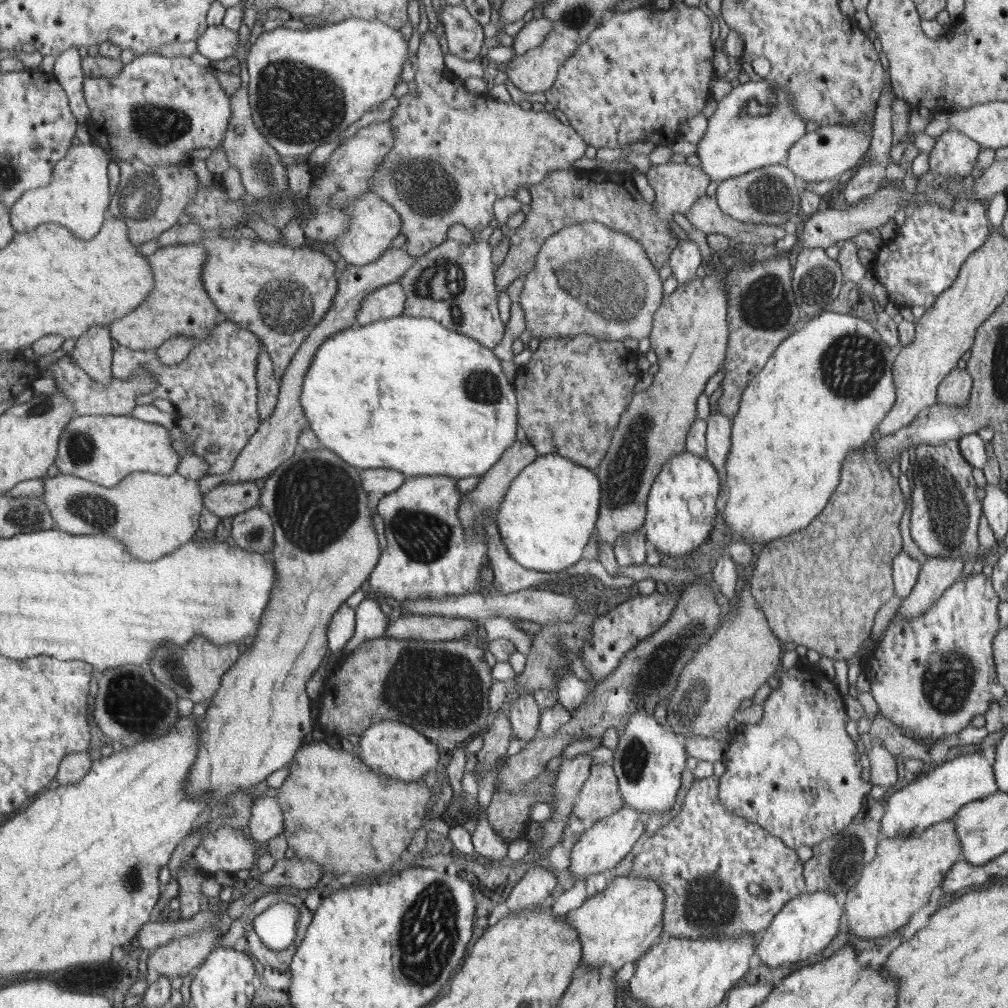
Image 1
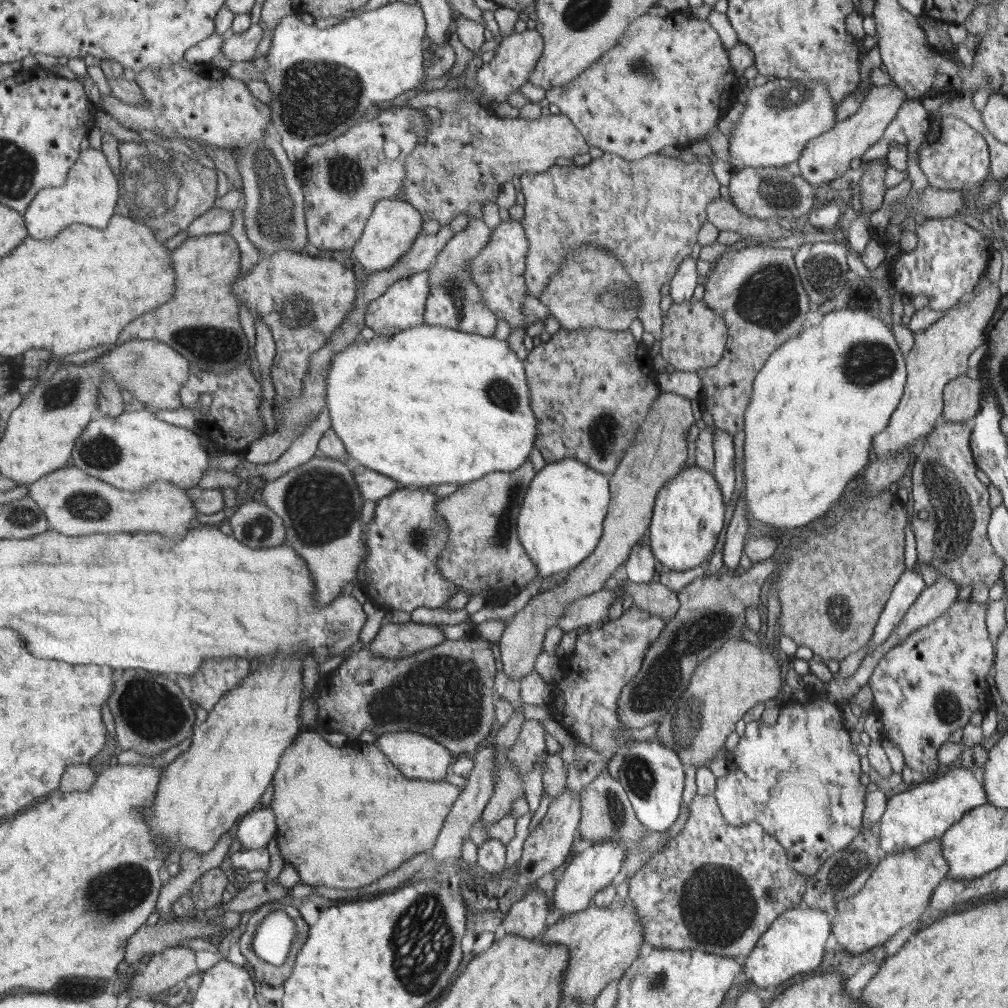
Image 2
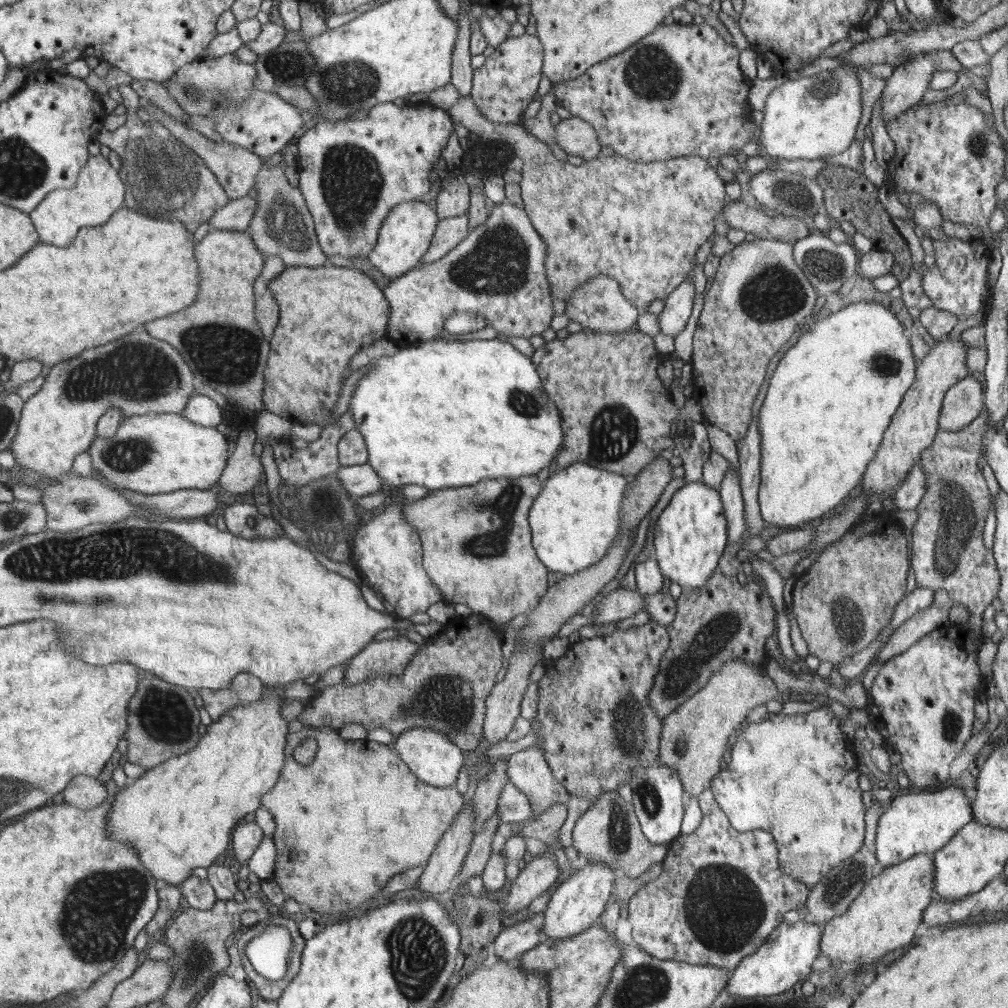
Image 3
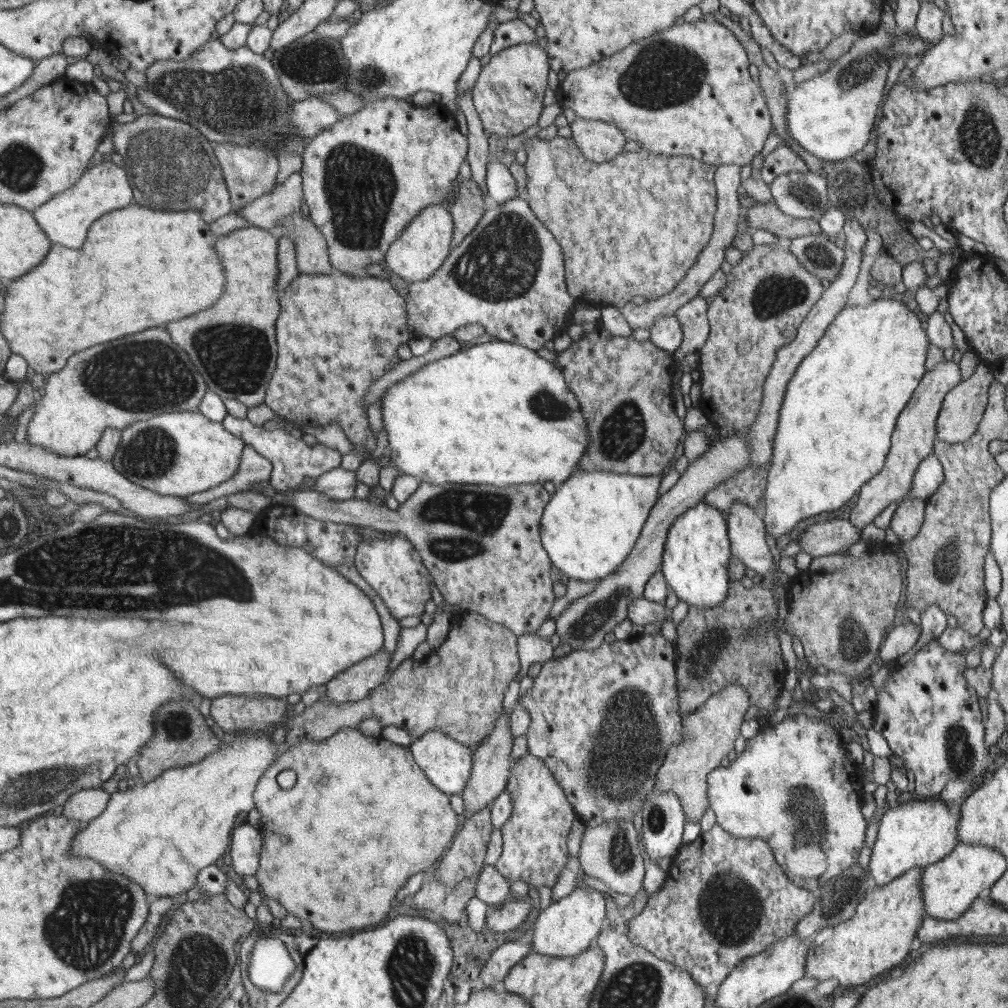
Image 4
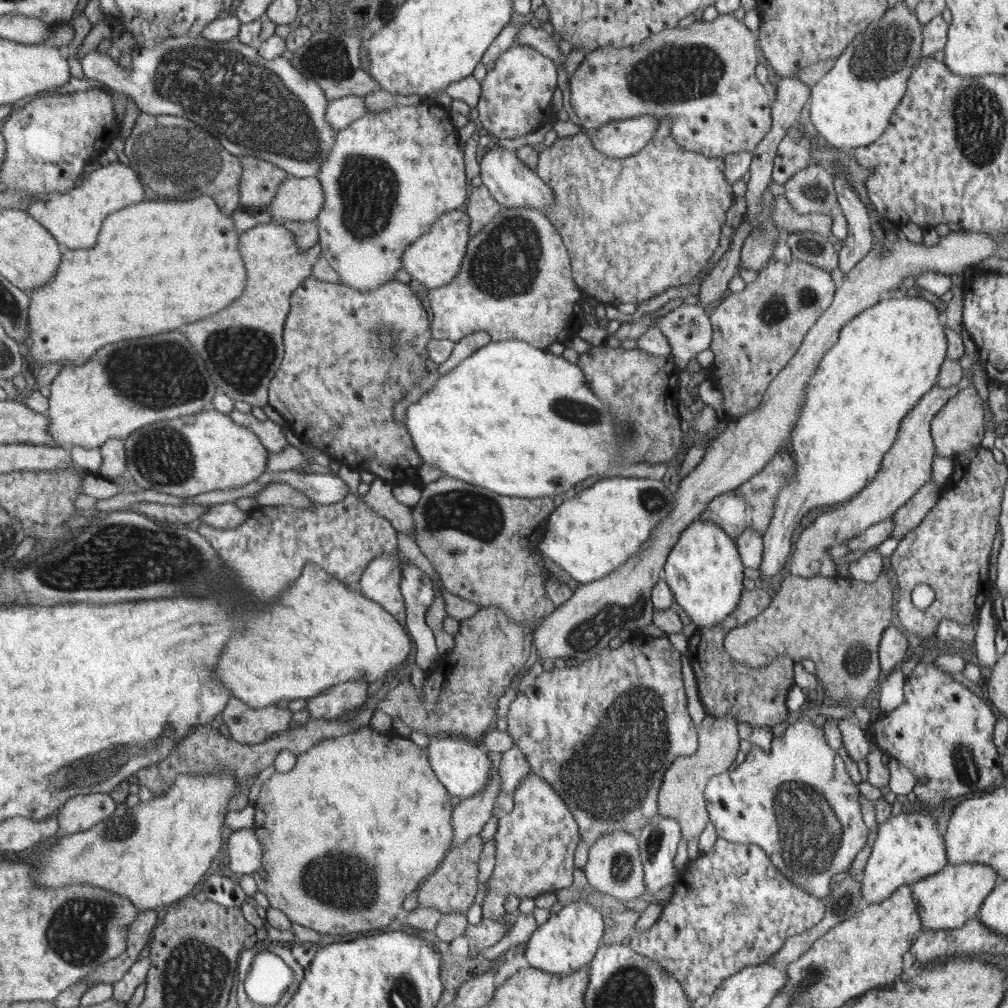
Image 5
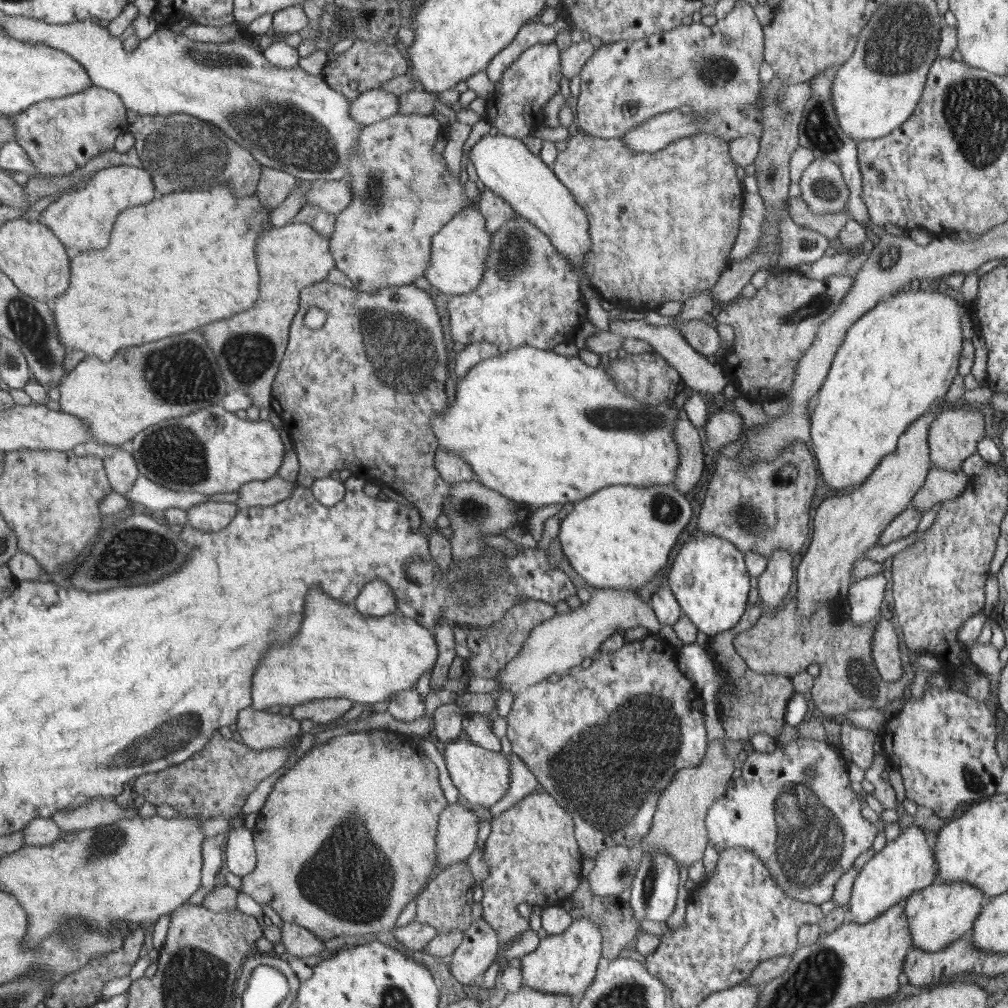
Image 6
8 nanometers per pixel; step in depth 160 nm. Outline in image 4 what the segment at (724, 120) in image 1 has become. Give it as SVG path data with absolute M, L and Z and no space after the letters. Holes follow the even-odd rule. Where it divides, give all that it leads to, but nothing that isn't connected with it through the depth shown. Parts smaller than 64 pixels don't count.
M879 25L871 34L856 39L850 50L839 56L826 72L817 74L794 87L786 98L788 103L785 106L784 126L796 146L802 146L806 152L824 161L841 162L860 152L868 144L872 125L886 88L888 71L886 65L893 61L893 42L902 34L902 32L888 33L886 28Z

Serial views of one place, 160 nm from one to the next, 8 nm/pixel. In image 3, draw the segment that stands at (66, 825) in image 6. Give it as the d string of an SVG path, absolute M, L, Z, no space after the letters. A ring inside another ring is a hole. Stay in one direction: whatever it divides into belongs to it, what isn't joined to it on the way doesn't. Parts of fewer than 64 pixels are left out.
M86 775L74 778L62 794L61 800L86 810L100 806L108 798L106 787L98 779Z

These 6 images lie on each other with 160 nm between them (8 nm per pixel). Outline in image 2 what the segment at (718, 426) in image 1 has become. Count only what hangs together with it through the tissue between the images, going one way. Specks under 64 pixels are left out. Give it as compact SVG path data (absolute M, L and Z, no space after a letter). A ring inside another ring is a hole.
M717 427L712 431L712 434L714 434L713 445L715 452L712 473L721 488L725 504L730 504L730 498L732 498L734 488L736 488L736 472L734 471L734 464L736 464L734 452L736 450L734 449L734 443L732 443L733 435Z

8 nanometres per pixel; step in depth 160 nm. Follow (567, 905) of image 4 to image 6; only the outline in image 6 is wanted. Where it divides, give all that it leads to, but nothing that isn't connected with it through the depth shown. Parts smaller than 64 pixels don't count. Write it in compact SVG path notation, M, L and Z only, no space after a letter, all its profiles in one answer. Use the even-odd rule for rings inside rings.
M584 916L574 918L572 924L562 934L548 934L542 938L538 949L520 959L522 986L536 988L549 994L569 994L580 996L596 978L602 948L601 929L594 921Z

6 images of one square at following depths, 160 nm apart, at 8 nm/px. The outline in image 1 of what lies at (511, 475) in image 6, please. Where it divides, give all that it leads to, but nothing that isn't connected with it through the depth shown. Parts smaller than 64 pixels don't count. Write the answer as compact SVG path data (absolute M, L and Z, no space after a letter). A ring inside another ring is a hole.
M395 316L386 320L377 320L366 326L354 326L337 332L326 339L314 355L313 364L305 374L302 387L301 403L306 418L321 442L322 446L342 456L354 468L374 469L390 468L404 474L407 478L414 476L450 476L456 479L485 475L501 459L501 456L516 442L516 389L508 382L501 360L493 349L486 348L474 337L456 333L447 329L439 321L426 316Z

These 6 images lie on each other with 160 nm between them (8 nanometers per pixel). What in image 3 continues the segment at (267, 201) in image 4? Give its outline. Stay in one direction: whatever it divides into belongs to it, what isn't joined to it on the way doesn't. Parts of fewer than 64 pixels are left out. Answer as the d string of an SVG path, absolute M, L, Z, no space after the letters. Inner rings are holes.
M256 197L231 199L224 208L215 212L208 223L212 230L246 231L258 205Z

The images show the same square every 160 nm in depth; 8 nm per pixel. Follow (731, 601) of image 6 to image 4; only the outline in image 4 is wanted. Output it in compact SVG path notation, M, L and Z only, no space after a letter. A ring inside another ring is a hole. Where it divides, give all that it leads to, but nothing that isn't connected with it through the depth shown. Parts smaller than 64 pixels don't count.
M703 500L695 504L694 508L683 512L683 515L671 524L660 569L666 584L672 588L679 601L690 607L709 610L718 607L728 595L728 584L731 582L728 567L731 555L727 518Z

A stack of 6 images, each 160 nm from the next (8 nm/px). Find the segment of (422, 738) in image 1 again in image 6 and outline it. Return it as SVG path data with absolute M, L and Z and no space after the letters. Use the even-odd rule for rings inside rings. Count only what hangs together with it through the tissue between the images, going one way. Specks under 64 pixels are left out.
M461 737L447 743L445 763L460 796L473 806L480 805L489 809L502 800L510 788L511 770L505 753L500 754L472 744L468 738Z

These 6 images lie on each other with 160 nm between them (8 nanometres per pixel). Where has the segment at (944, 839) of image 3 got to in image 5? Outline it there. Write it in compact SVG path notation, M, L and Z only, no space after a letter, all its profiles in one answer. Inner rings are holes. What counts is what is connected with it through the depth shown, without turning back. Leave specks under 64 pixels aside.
M922 813L891 815L879 824L871 855L859 878L864 903L878 904L903 884L918 882L924 876L940 872L947 865L946 845L935 824L935 817Z

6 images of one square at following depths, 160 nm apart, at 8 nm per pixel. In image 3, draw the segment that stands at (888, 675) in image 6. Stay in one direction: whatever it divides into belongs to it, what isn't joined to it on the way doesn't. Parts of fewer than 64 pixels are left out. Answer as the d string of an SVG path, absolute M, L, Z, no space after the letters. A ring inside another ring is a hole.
M931 603L931 606L924 611L918 611L915 616L893 630L876 660L886 662L892 657L906 652L908 648L912 647L912 644L916 644L929 632L947 626L949 612L950 608L939 608L935 603Z

